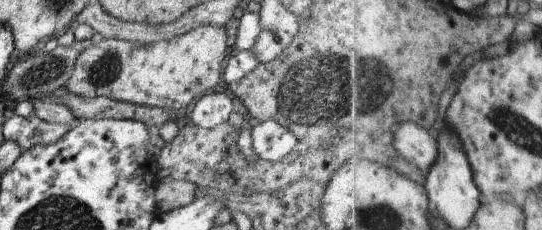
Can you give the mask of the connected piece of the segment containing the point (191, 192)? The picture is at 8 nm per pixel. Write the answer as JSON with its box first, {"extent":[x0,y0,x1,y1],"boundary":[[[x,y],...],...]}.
{"extent":[156,178,199,213],"boundary":[[[171,178],[163,182],[157,181],[156,204],[161,213],[170,212],[176,208],[188,206],[196,199],[199,186],[188,181],[174,181]]]}

